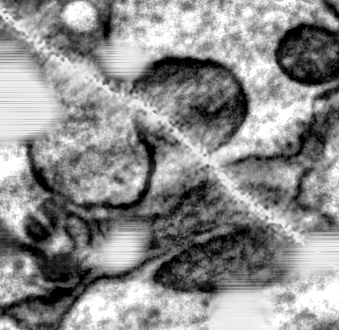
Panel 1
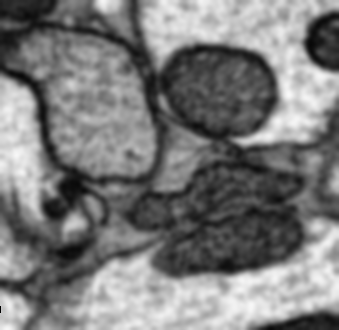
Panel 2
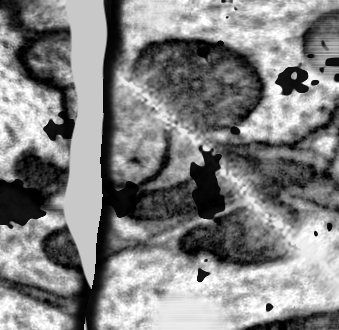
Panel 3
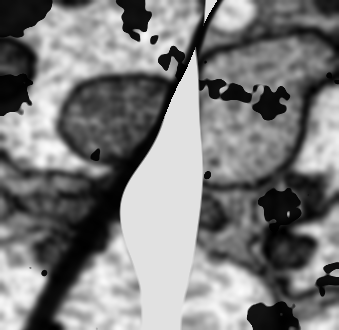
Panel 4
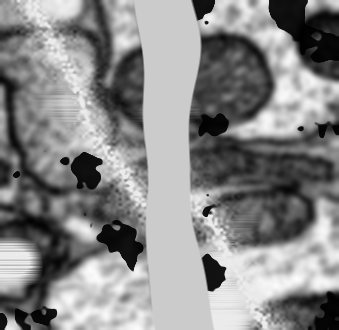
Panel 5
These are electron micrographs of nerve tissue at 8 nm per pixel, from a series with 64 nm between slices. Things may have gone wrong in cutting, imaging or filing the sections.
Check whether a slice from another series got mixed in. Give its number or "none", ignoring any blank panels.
none

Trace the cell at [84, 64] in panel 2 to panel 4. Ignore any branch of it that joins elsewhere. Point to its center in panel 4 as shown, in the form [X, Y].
[246, 119]

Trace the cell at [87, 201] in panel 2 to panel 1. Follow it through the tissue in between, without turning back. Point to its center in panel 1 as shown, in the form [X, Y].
[81, 233]

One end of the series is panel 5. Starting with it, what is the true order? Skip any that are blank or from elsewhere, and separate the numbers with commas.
5, 3, 4, 1, 2

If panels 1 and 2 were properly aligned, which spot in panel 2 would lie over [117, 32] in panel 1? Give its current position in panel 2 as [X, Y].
[150, 21]

